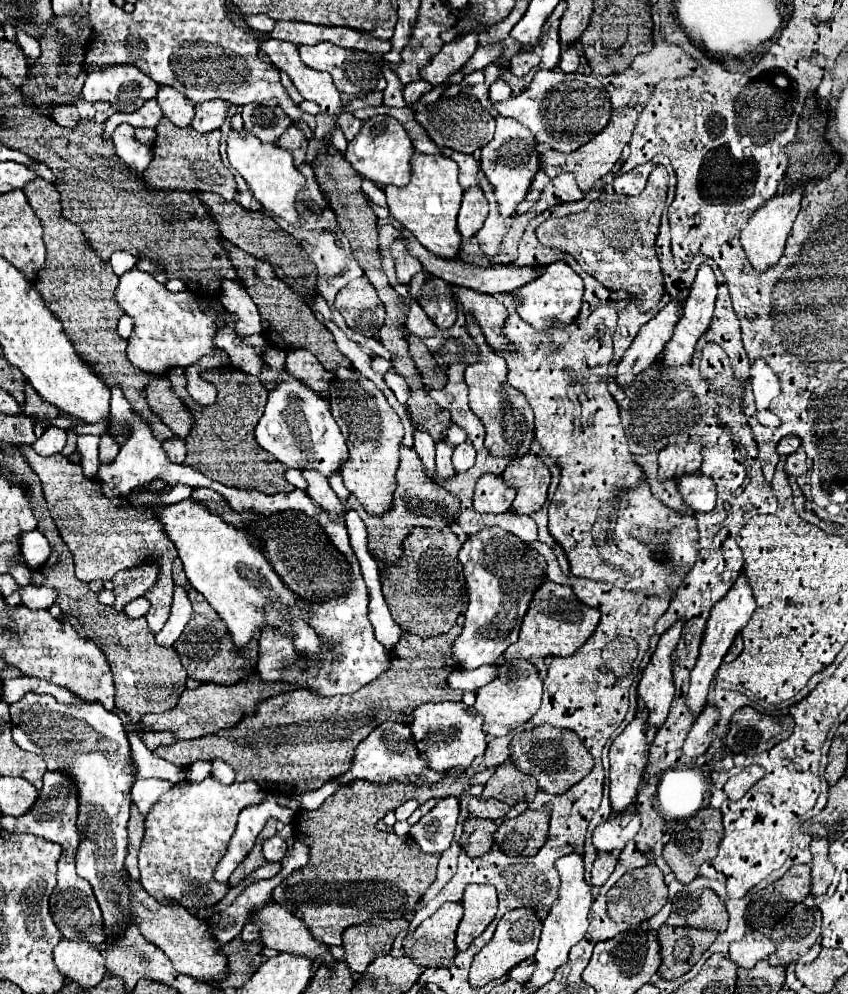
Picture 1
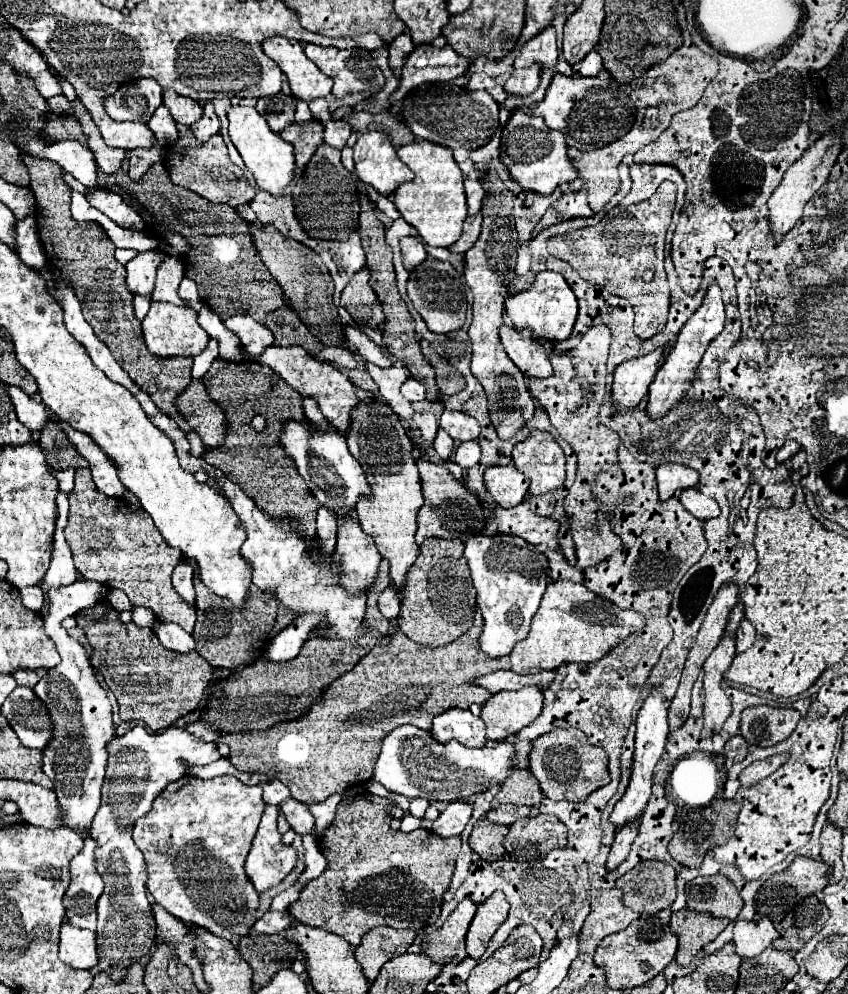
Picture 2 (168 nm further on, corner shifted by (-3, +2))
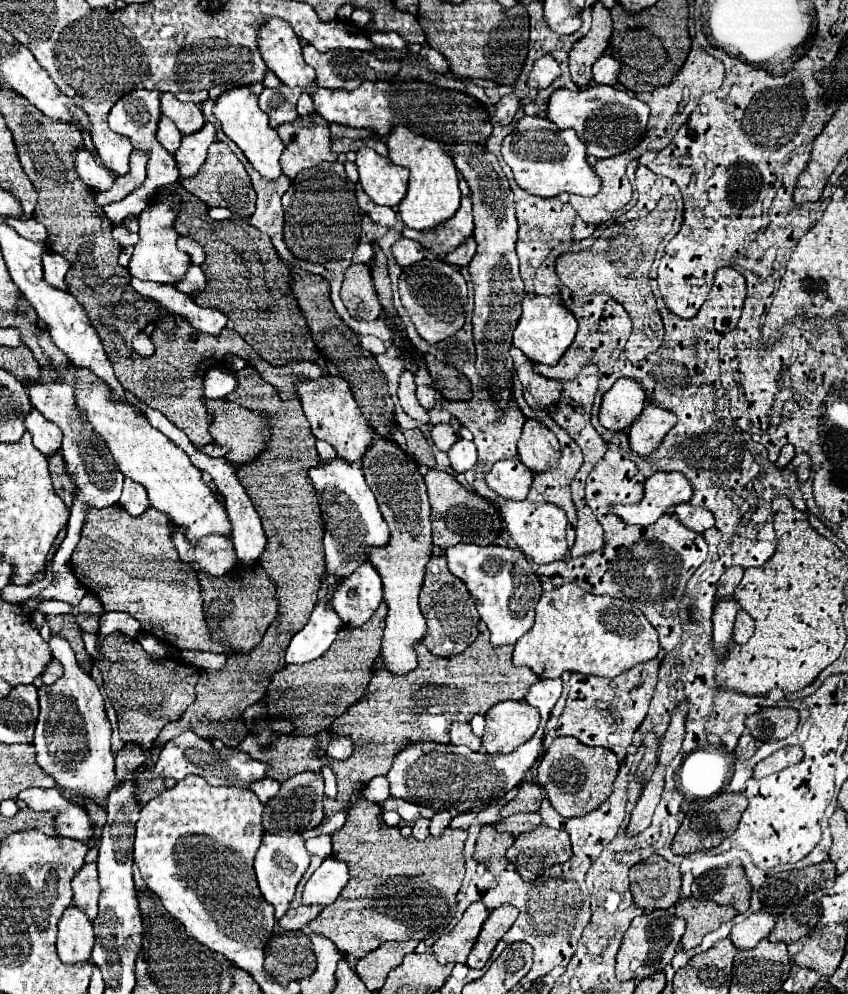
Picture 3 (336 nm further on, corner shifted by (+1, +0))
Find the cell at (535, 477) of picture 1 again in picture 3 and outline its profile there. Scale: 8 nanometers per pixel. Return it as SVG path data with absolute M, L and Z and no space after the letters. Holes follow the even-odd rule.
M526 420L518 440L518 456L532 472L546 472L560 458L558 438L538 420Z

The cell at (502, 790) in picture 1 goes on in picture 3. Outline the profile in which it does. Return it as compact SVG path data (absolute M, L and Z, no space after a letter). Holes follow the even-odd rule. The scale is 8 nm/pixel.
M522 782L518 786L518 794L514 800L510 800L502 810L502 818L514 814L514 812L536 812L542 804L542 794L540 786L536 782Z

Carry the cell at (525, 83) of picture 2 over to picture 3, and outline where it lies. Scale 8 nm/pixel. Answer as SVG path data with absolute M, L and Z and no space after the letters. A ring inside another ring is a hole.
M506 94L506 96L502 96L500 102L496 104L494 118L496 118L500 124L510 124L520 106L522 106L522 102L520 102L518 94Z

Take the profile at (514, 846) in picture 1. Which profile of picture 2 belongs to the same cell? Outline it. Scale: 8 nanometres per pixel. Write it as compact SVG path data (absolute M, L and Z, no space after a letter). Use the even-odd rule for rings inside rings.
M540 814L514 822L504 840L504 848L514 860L534 862L544 860L554 848L566 848L566 838L568 830L556 816Z

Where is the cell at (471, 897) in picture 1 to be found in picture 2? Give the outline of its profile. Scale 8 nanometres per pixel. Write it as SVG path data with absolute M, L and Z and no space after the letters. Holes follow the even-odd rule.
M494 892L486 902L478 906L478 912L470 924L468 936L466 936L466 952L470 958L480 958L486 952L486 944L494 936L494 932L500 928L500 924L508 916L508 900L504 892Z

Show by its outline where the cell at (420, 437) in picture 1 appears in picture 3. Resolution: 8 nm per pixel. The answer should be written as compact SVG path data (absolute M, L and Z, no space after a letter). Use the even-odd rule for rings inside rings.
M404 372L404 374L400 376L400 388L398 388L400 406L402 406L402 410L404 410L410 418L414 418L414 420L418 420L418 422L422 422L422 424L428 424L428 422L430 422L430 416L428 416L428 412L418 404L416 396L414 396L414 390L416 390L414 374L412 374L412 372Z

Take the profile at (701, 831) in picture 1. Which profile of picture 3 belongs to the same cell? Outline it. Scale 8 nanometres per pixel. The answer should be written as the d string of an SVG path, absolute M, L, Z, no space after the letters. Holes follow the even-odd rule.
M728 792L716 794L714 798L710 798L710 802L690 806L684 822L680 824L680 828L672 840L672 852L686 856L696 850L710 850L710 848L718 846L726 836L730 836L736 830L746 806L748 806L748 800L742 794L728 794Z

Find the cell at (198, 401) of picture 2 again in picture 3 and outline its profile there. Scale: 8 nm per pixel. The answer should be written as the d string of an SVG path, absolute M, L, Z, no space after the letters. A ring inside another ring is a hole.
M204 398L204 404L206 404L206 410L212 418L210 422L210 436L212 436L212 442L218 444L218 446L230 446L230 452L226 454L226 460L230 460L232 464L242 464L242 462L250 462L254 460L264 448L266 448L266 426L262 424L262 418L260 414L252 412L252 410L246 410L234 402L218 402L218 400L208 400Z

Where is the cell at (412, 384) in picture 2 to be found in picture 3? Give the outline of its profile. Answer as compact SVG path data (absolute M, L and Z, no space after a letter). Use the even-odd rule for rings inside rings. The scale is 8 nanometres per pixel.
M418 386L418 388L416 388L416 398L418 398L418 402L420 402L426 410L430 410L430 408L434 408L434 404L436 404L436 390L430 388L430 386Z

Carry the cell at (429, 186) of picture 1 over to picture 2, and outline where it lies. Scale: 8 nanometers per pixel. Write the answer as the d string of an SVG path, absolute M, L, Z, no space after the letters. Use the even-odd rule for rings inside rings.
M414 140L398 148L398 158L410 166L416 174L412 182L402 184L394 192L392 202L396 204L402 218L412 224L428 246L448 248L462 234L466 220L466 194L462 186L462 172L452 156L452 150L428 140Z

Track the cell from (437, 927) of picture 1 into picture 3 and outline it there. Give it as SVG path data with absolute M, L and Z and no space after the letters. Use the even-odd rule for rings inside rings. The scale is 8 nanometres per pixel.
M472 902L466 912L462 914L460 922L444 936L440 936L434 946L432 946L432 954L438 958L438 962L448 964L448 962L466 962L482 922L488 916L488 908L482 902Z

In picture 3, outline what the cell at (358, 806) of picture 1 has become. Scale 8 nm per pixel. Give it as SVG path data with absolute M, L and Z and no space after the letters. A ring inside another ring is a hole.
M360 798L358 804L348 812L346 824L332 836L332 856L340 862L346 862L350 870L350 882L342 888L342 894L334 904L324 906L318 918L308 922L308 928L332 940L340 952L352 954L356 958L366 956L388 940L438 938L450 924L456 910L456 894L464 878L462 848L466 836L466 830L446 828L438 838L432 836L432 840L424 842L404 838L400 828L392 828L382 820L382 810L378 804Z

